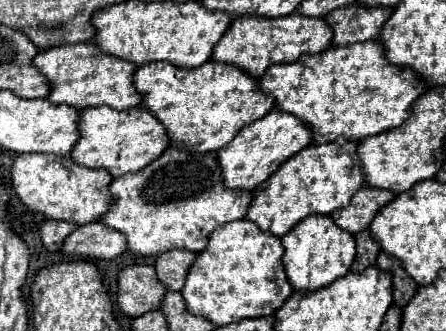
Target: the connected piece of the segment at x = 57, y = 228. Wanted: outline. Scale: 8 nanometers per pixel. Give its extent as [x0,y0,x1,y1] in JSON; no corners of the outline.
[40,220,76,252]

